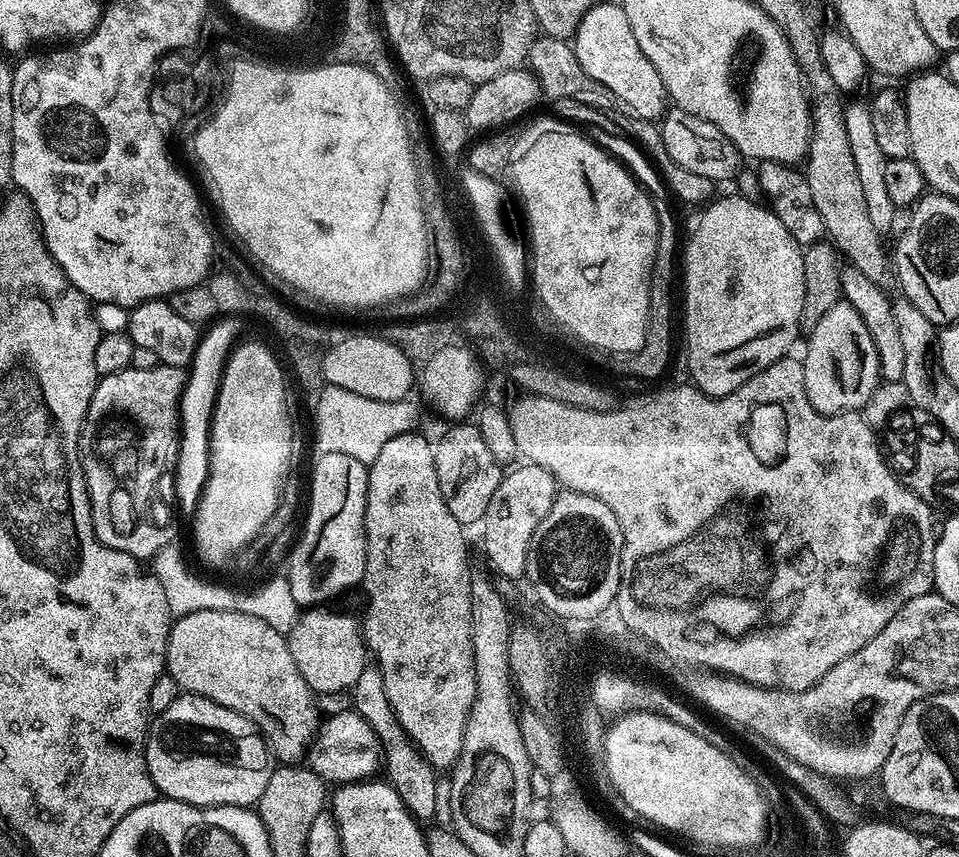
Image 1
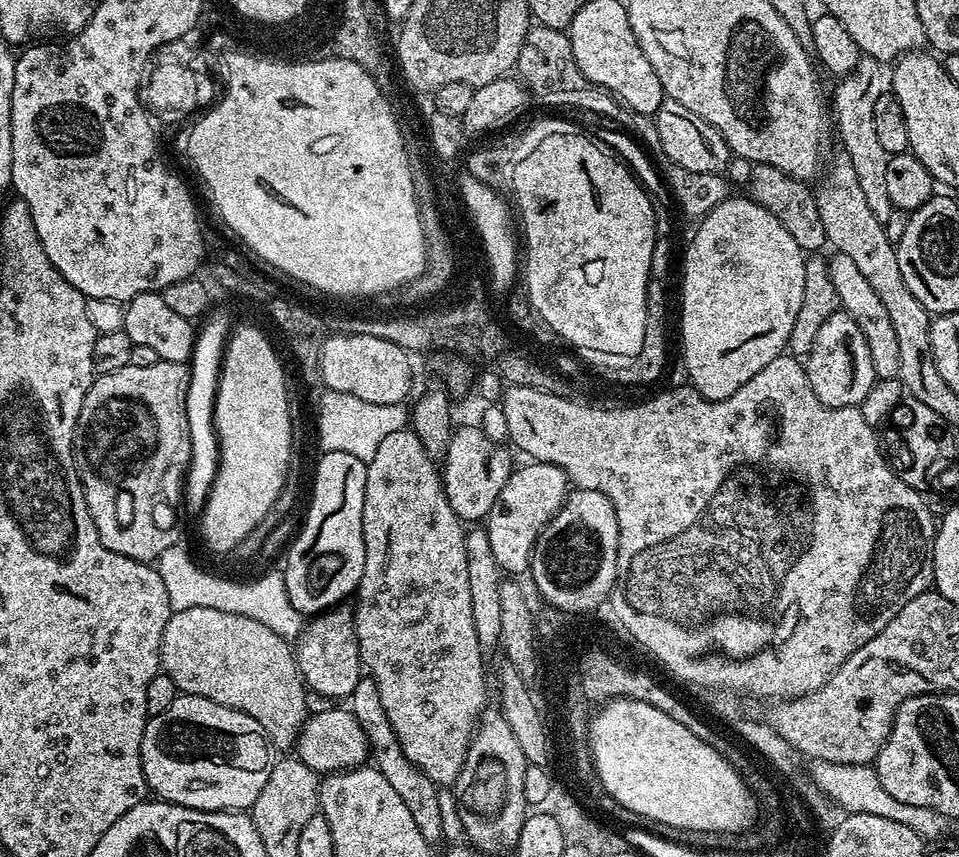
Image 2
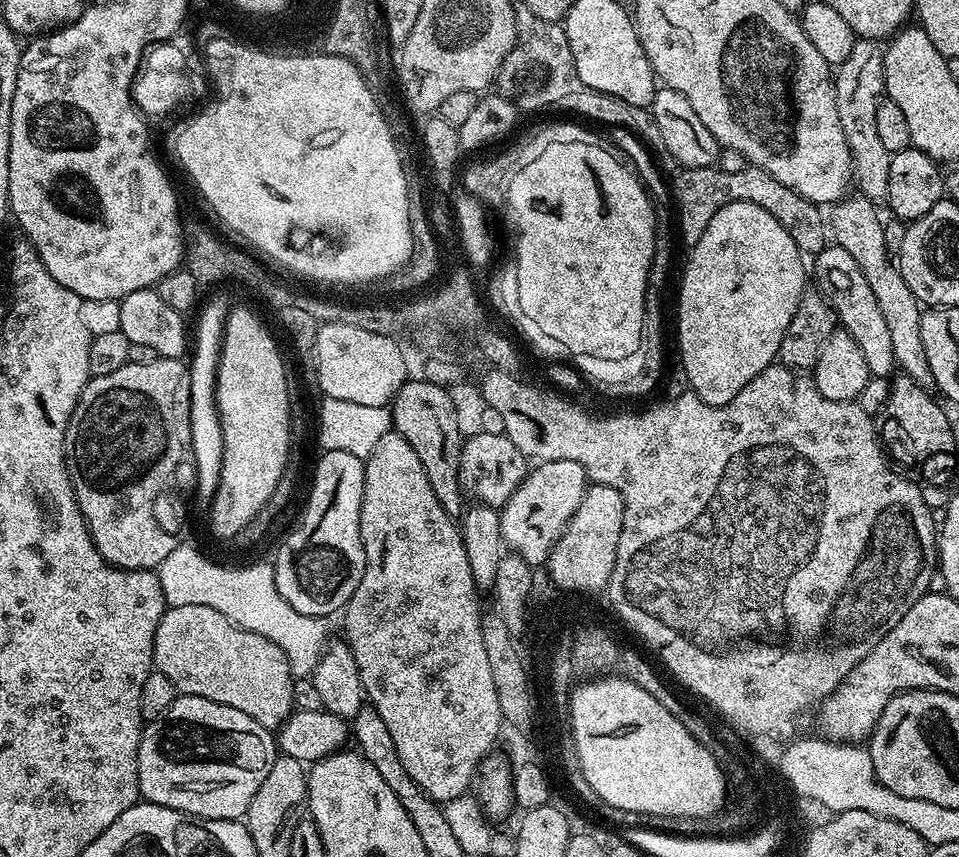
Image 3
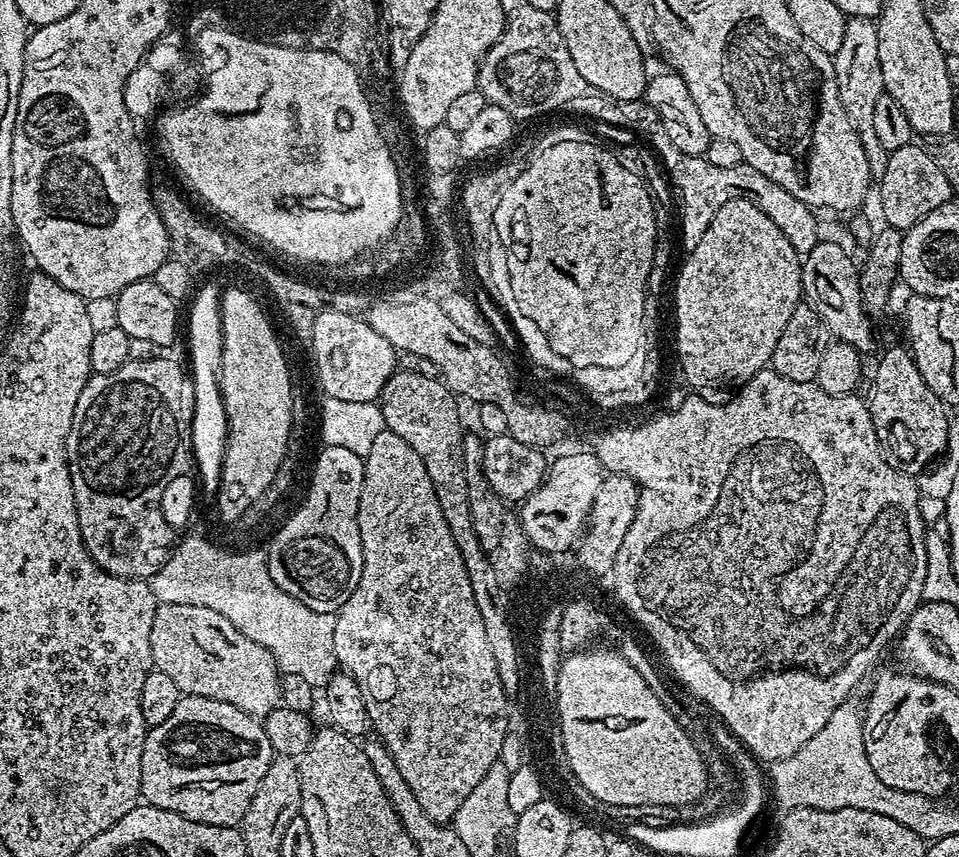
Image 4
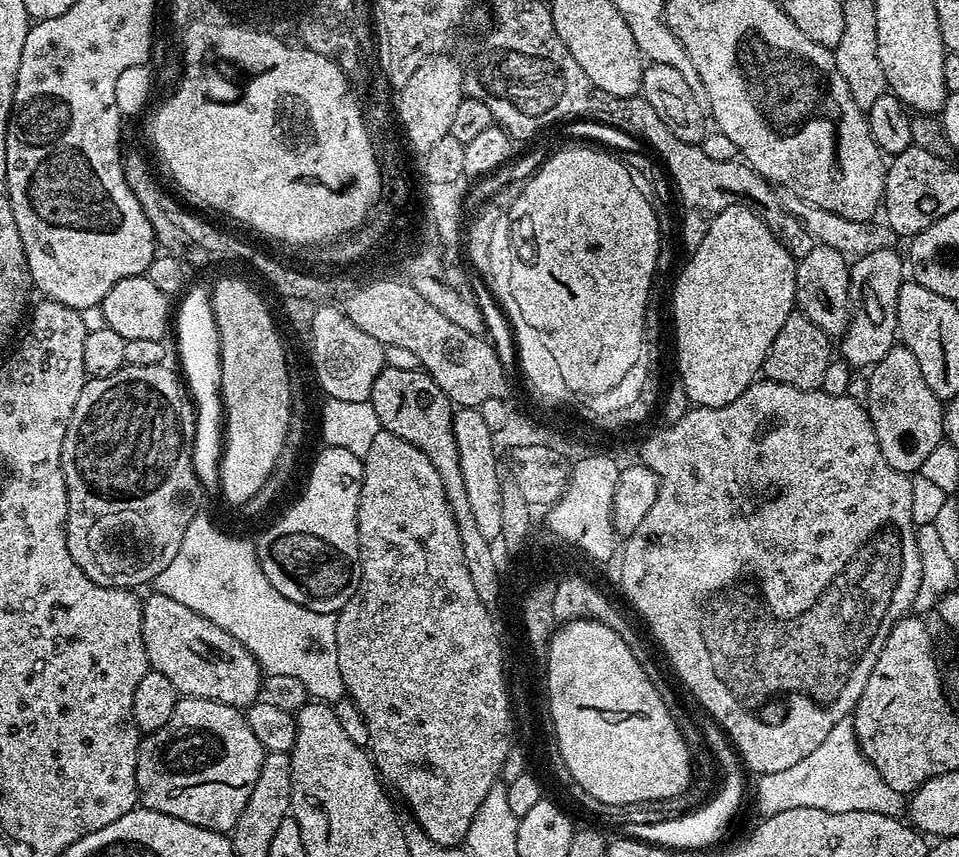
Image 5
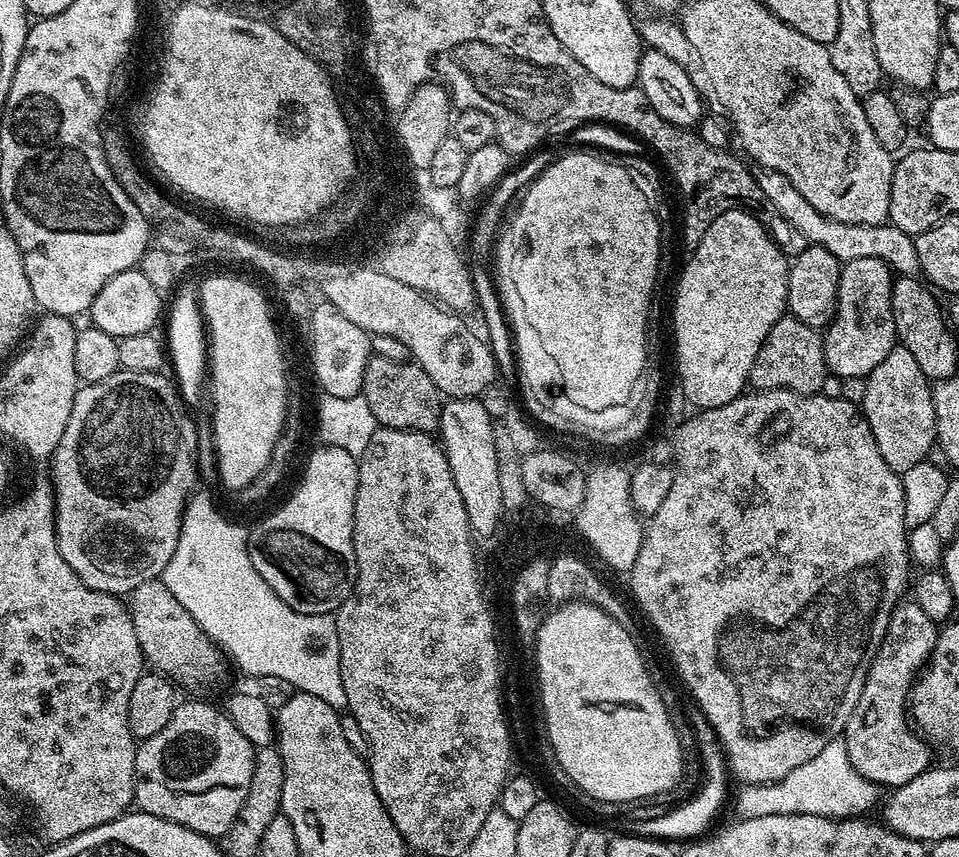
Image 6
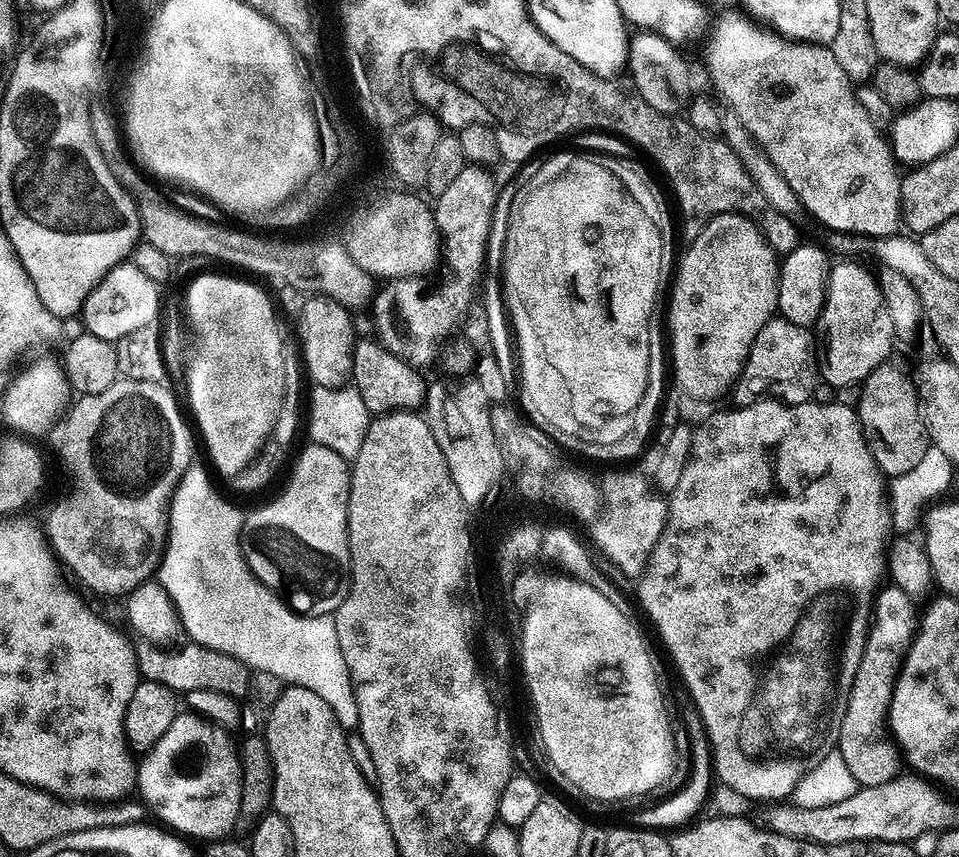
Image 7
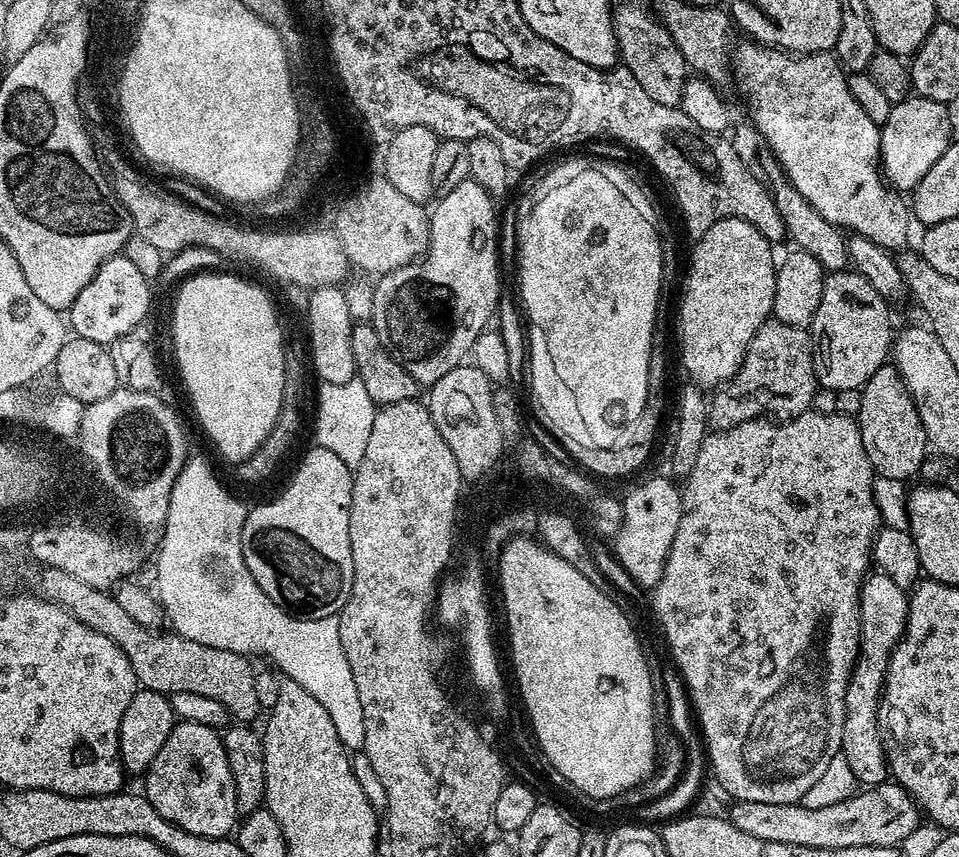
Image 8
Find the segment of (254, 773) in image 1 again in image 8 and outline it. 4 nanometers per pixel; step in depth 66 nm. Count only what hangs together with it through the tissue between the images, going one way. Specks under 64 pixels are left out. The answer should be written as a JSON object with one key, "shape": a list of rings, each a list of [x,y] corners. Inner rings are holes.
{"shape":[[[190,720],[177,722],[148,767],[146,779],[143,791],[154,810],[182,830],[224,838],[237,827],[236,778],[230,770],[221,733],[210,725]]]}

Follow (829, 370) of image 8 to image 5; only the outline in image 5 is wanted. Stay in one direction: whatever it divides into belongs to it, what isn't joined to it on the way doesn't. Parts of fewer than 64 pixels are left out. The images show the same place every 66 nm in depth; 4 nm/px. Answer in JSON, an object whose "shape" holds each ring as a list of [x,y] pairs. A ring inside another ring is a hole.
{"shape":[[[895,247],[883,248],[865,256],[857,256],[848,269],[852,311],[848,318],[848,329],[839,341],[838,352],[844,363],[853,369],[871,369],[872,365],[886,358],[888,351],[897,347],[898,294],[906,283],[906,260],[896,251]]]}

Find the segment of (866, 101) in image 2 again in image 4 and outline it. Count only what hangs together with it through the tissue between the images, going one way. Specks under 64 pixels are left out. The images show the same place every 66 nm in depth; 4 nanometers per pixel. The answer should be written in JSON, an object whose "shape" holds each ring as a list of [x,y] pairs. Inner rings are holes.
{"shape":[[[867,16],[851,17],[846,26],[846,35],[842,38],[842,47],[832,57],[834,74],[838,82],[838,98],[842,98],[842,110],[860,135],[862,146],[866,150],[866,162],[870,162],[873,177],[886,174],[888,152],[874,135],[874,105],[878,98],[885,95],[882,82],[882,66],[878,62],[877,21]]]}

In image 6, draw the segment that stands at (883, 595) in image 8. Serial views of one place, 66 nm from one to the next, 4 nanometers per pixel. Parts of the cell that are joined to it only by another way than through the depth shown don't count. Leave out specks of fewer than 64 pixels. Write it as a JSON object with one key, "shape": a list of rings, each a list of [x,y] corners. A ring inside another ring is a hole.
{"shape":[[[901,602],[896,605],[886,626],[886,635],[883,642],[880,643],[880,649],[877,650],[876,656],[868,667],[862,694],[842,733],[846,754],[854,766],[854,770],[858,770],[858,774],[862,774],[862,778],[888,790],[910,782],[910,778],[918,778],[918,774],[925,772],[933,763],[933,749],[910,723],[910,693],[920,669],[927,665],[928,658],[932,654],[932,647],[936,644],[937,631],[938,624],[927,617],[915,602],[909,602],[909,604]]]}

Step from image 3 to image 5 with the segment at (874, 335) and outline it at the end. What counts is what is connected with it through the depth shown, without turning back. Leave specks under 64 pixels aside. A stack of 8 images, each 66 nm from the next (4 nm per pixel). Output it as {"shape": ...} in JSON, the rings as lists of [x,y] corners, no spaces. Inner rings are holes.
{"shape":[[[816,244],[810,254],[799,257],[796,265],[796,308],[799,315],[810,318],[818,330],[822,330],[830,338],[843,337],[844,331],[848,329],[848,318],[852,311],[852,299],[848,291],[850,290],[850,274],[848,269],[849,261],[838,250],[830,250],[830,246]]]}

